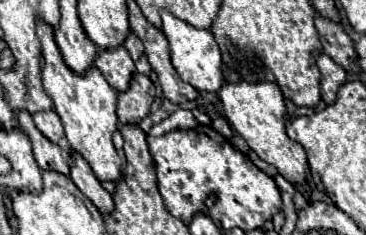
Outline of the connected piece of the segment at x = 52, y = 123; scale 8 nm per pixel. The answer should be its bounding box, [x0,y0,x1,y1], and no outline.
[33,109,63,143]

